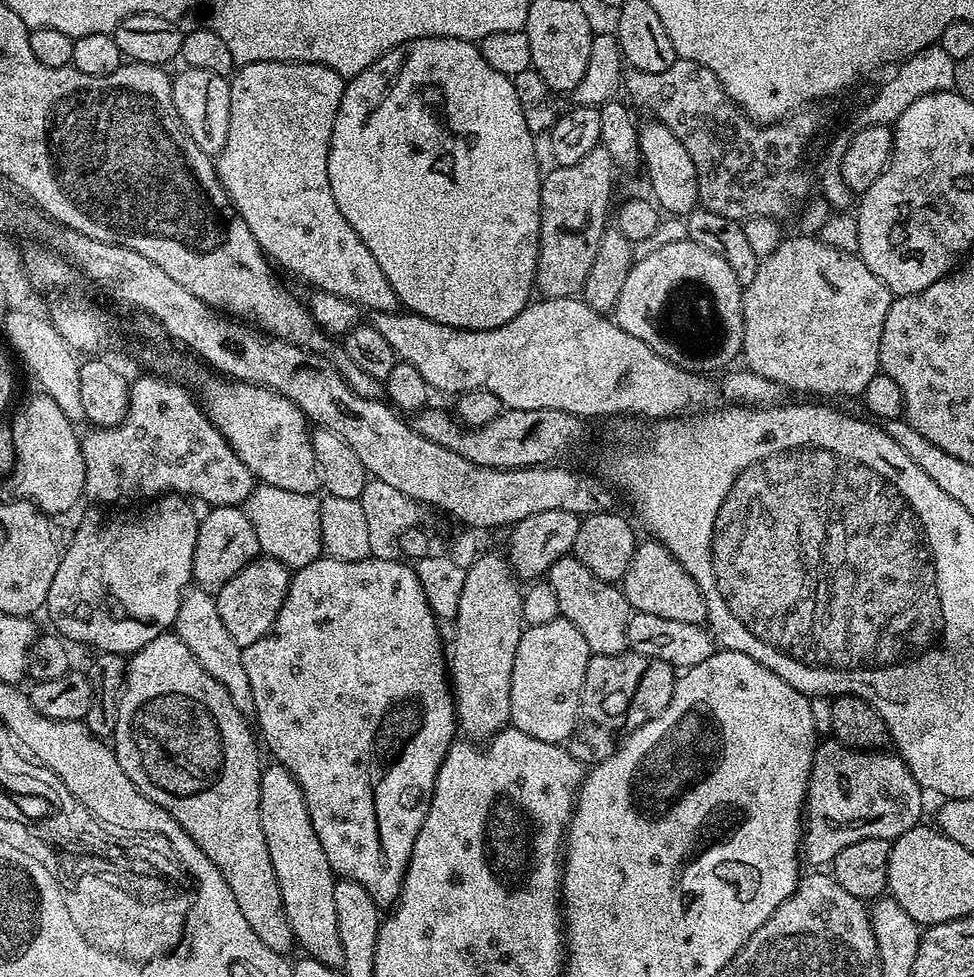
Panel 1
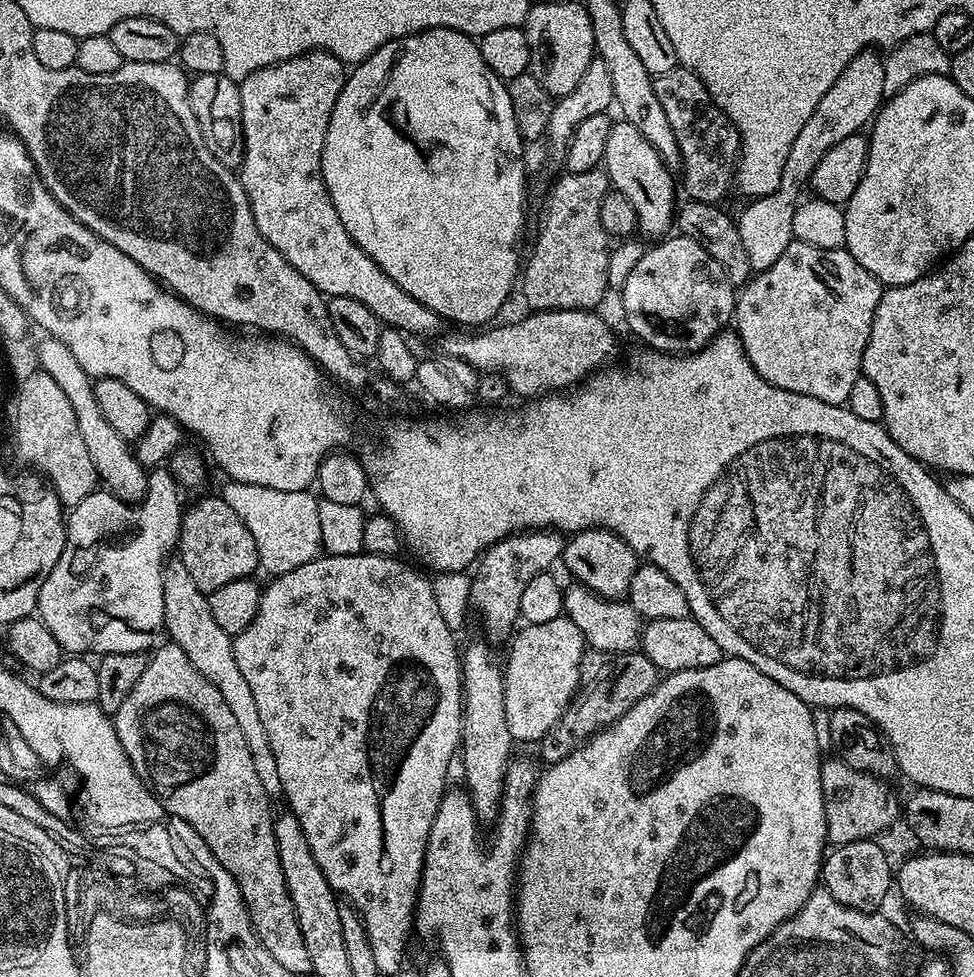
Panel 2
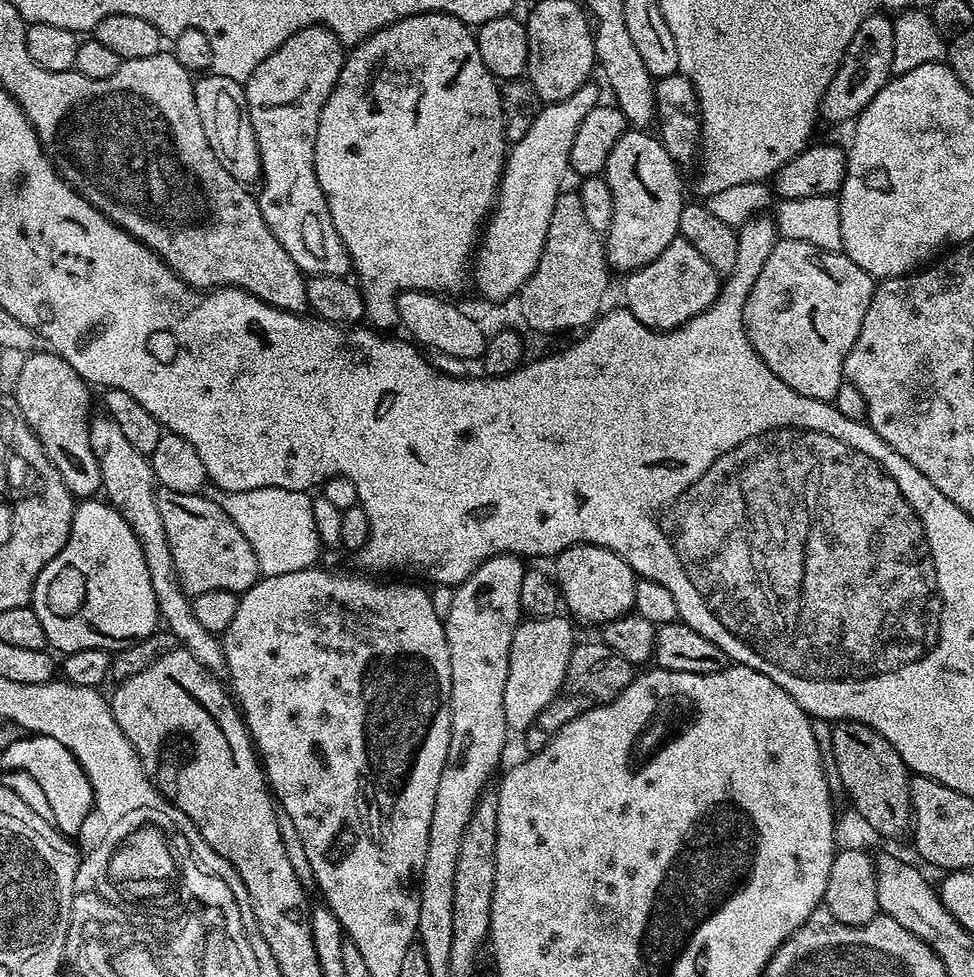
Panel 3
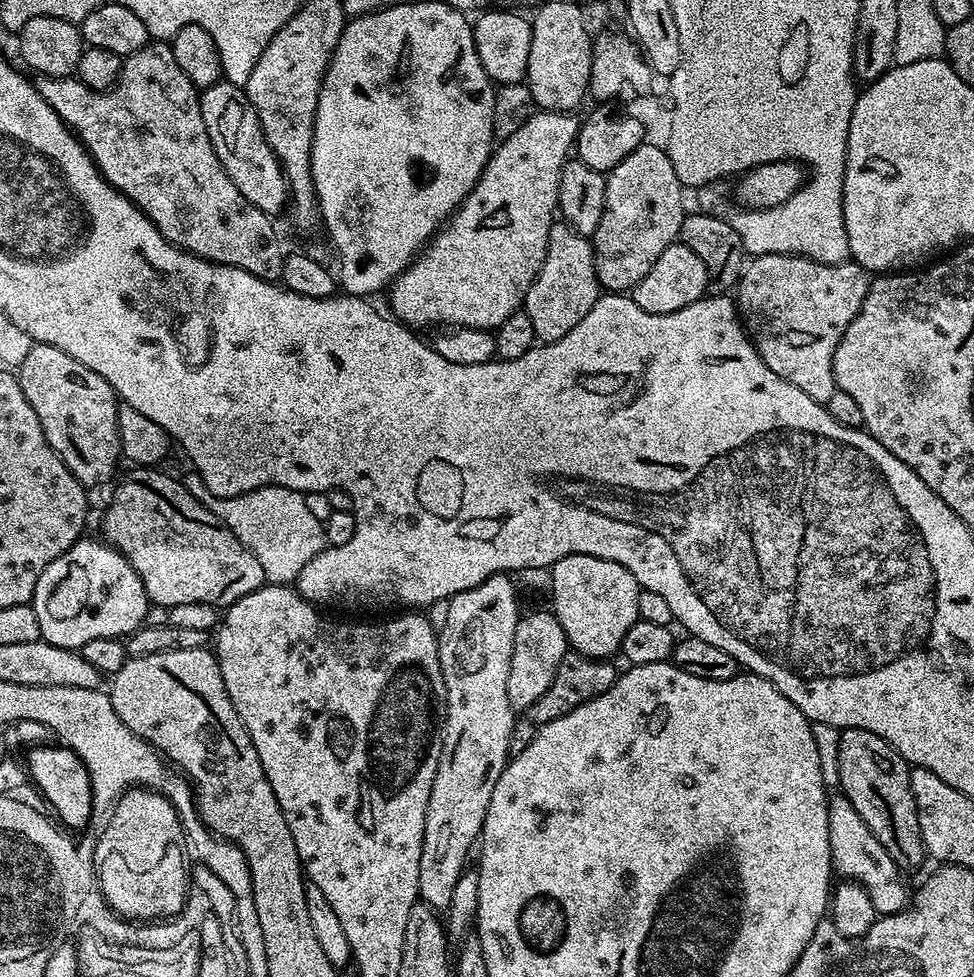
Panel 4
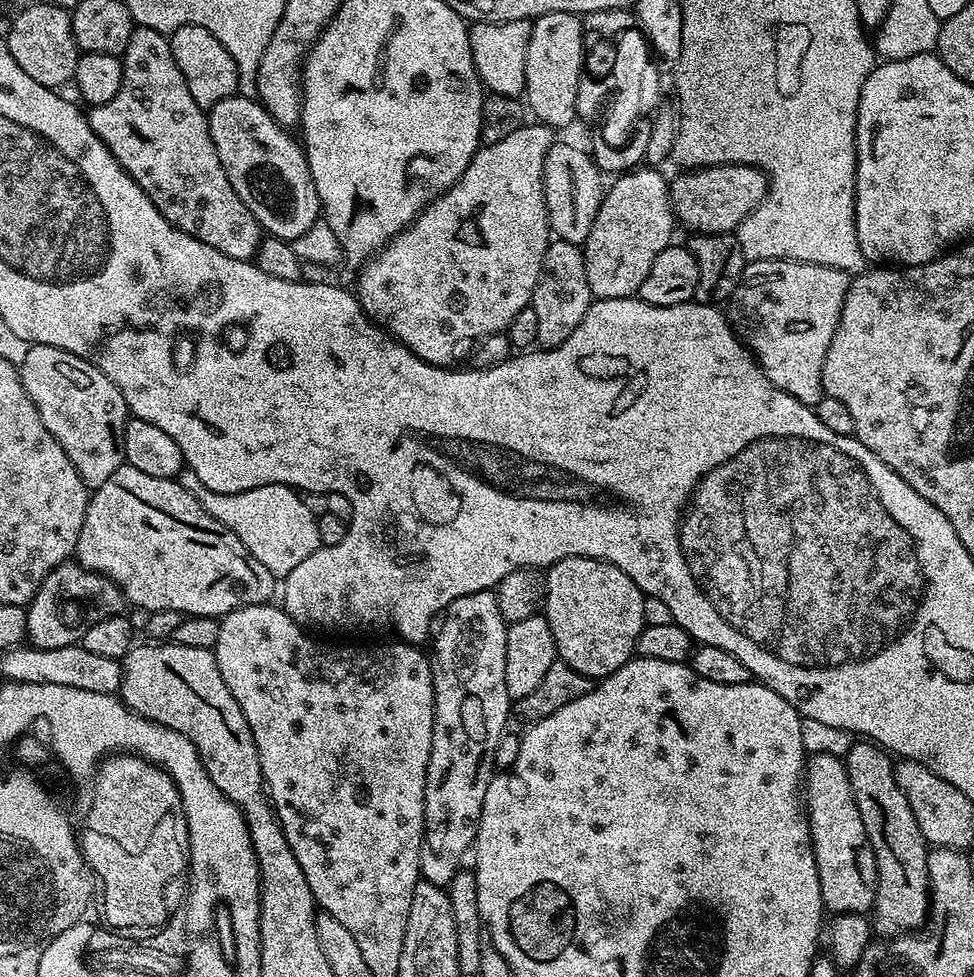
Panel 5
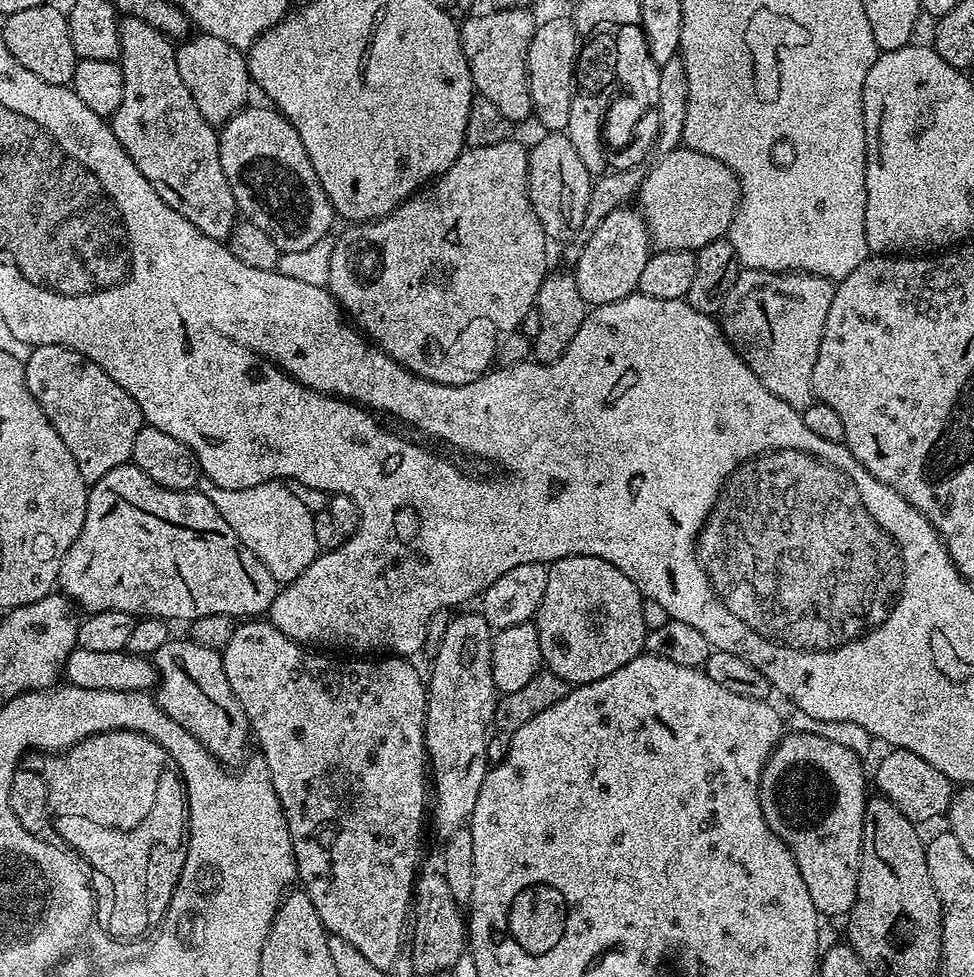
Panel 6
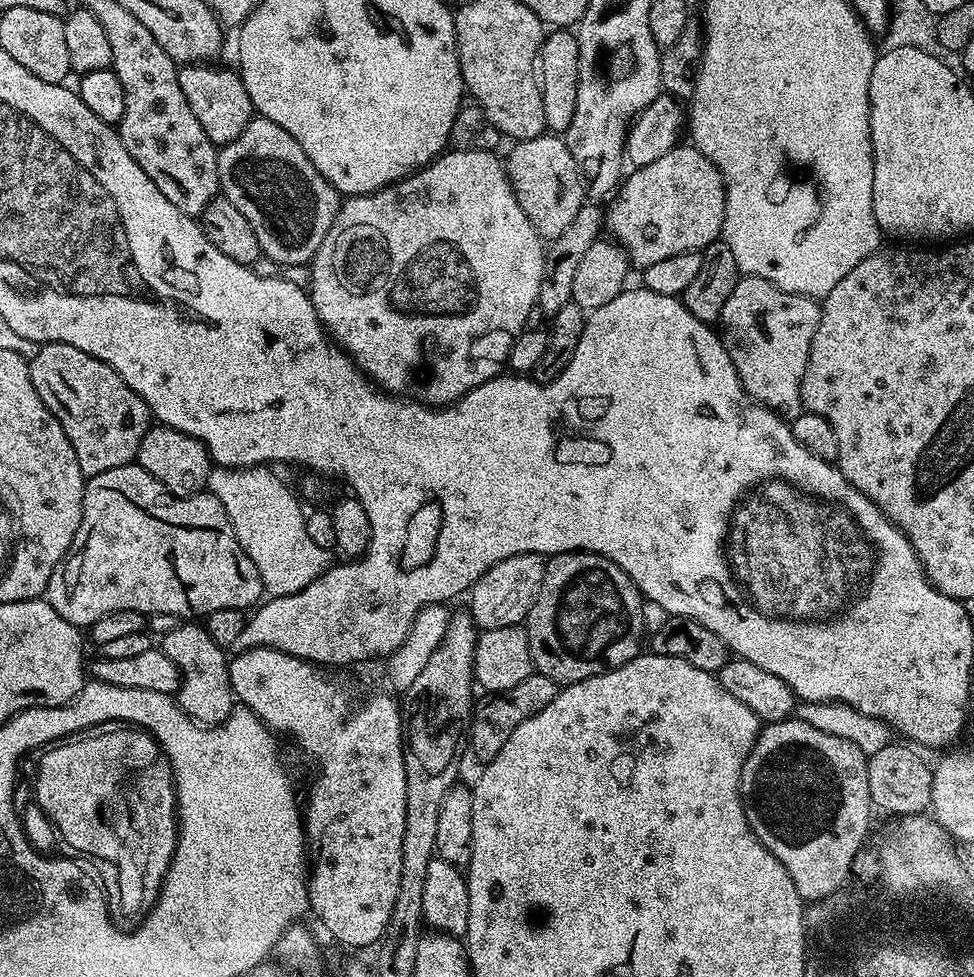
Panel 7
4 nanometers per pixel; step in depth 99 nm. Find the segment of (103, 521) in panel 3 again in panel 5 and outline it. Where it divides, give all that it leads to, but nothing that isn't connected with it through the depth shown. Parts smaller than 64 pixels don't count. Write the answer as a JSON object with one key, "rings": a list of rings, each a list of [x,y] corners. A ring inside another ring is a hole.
{"rings":[[[65,562],[59,564],[49,576],[40,583],[36,597],[27,605],[28,635],[33,649],[61,648],[78,644],[82,634],[103,616],[121,615],[125,599],[120,588],[96,572],[88,572],[81,564]]]}

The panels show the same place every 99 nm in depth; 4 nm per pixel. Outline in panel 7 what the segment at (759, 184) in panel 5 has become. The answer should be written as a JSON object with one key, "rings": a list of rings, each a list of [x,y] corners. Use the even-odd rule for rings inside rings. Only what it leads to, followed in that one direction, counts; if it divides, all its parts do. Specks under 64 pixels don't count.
{"rings":[[[677,146],[658,158],[658,162],[650,162],[650,166],[632,168],[623,177],[618,191],[611,197],[612,205],[606,208],[606,224],[612,227],[611,239],[615,240],[625,252],[629,261],[643,270],[654,266],[654,262],[662,262],[662,258],[670,258],[683,252],[700,252],[721,239],[724,230],[724,215],[726,214],[726,188],[724,179],[695,146]]]}

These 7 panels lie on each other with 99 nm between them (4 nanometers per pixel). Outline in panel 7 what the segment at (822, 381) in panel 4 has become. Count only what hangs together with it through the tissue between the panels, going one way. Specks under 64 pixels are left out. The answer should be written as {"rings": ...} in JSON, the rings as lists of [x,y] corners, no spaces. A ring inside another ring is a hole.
{"rings":[[[741,275],[730,298],[726,298],[726,306],[722,306],[718,332],[724,341],[726,354],[730,354],[730,362],[734,362],[738,370],[742,386],[757,404],[765,404],[789,422],[798,418],[798,414],[804,411],[800,387],[806,374],[806,362],[810,358],[810,346],[818,330],[819,321],[820,304],[813,297],[787,292],[766,282],[766,278],[757,276]]]}

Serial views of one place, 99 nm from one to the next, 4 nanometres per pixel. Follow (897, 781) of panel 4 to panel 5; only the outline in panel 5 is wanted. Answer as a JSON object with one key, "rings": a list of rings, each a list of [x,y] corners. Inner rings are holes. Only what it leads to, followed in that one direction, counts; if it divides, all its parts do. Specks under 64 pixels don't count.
{"rings":[[[856,742],[853,743],[848,755],[843,757],[843,762],[846,766],[846,774],[850,778],[850,790],[854,790],[854,802],[858,802],[858,814],[862,814],[862,826],[866,826],[868,841],[874,850],[874,858],[876,859],[876,903],[874,905],[875,931],[879,933],[879,935],[881,932],[881,937],[891,938],[893,936],[903,936],[911,933],[913,930],[923,929],[930,916],[930,889],[928,887],[928,854],[930,845],[928,841],[924,839],[922,830],[918,830],[918,818],[914,818],[914,810],[910,810],[910,802],[906,802],[906,794],[902,794],[902,786],[898,786],[893,757],[885,752],[879,744]]]}

